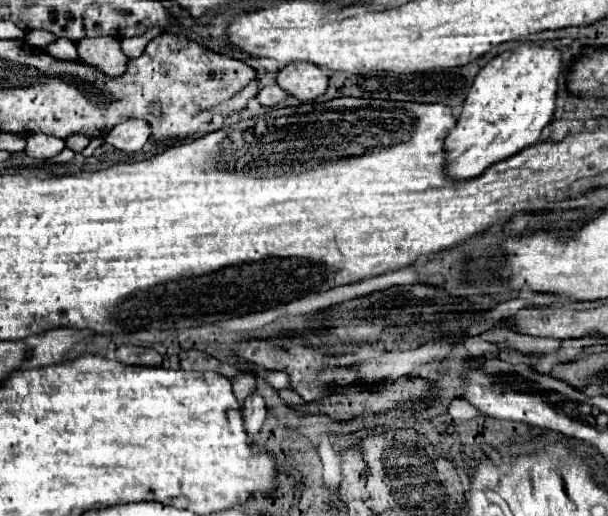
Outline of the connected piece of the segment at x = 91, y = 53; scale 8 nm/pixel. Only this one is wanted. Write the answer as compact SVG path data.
M101 35L93 39L81 39L81 43L75 43L75 45L77 45L79 59L83 63L97 67L105 75L111 75L111 77L125 73L129 59L121 51L117 39L109 39L109 35Z

